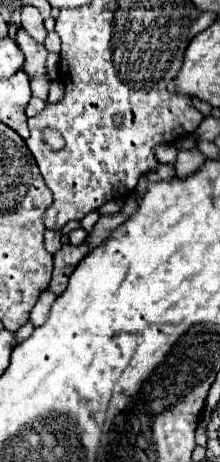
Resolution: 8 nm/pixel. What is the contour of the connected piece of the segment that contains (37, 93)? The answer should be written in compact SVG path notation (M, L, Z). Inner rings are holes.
M49 77L31 81L31 91L33 91L33 97L39 97L39 99L47 101L47 93L49 93L49 83L51 83L51 79L49 79Z

